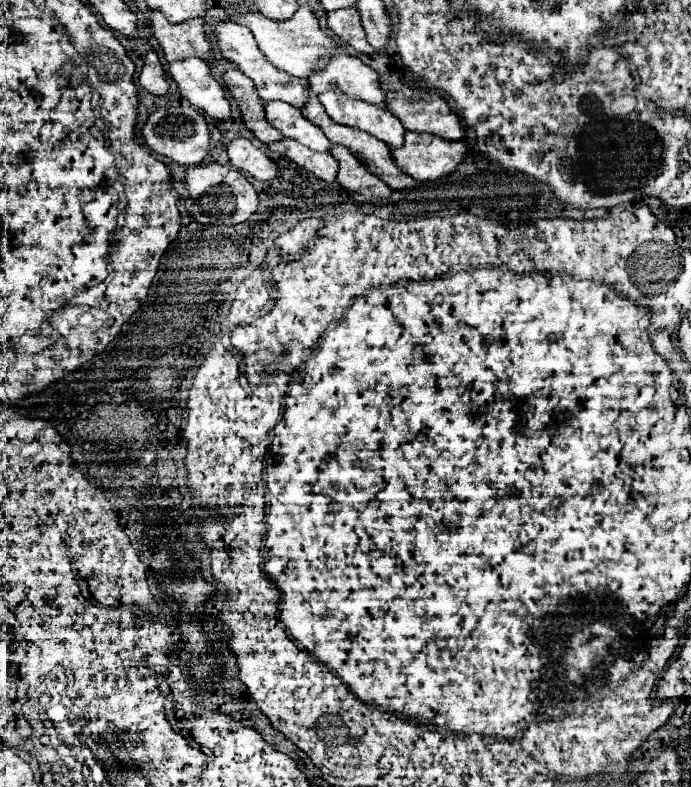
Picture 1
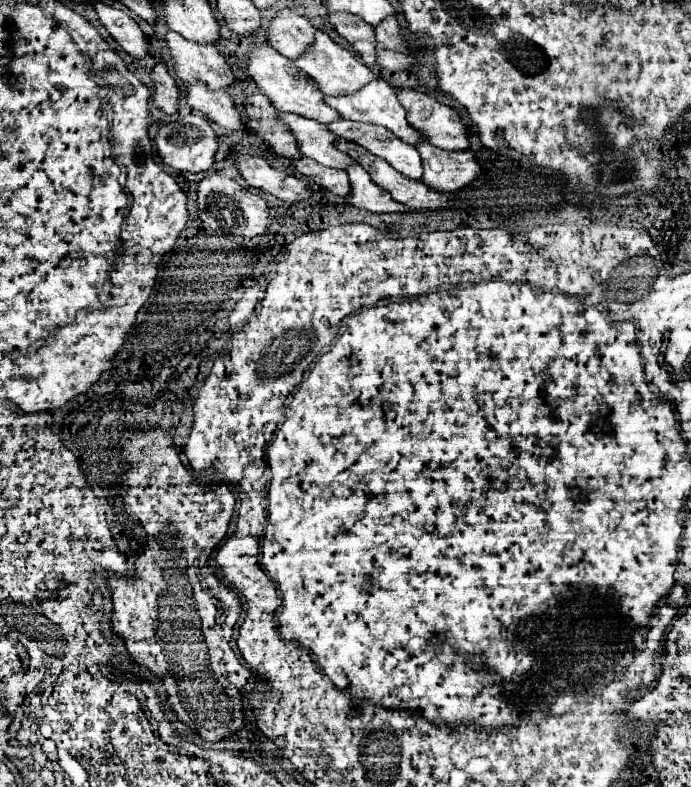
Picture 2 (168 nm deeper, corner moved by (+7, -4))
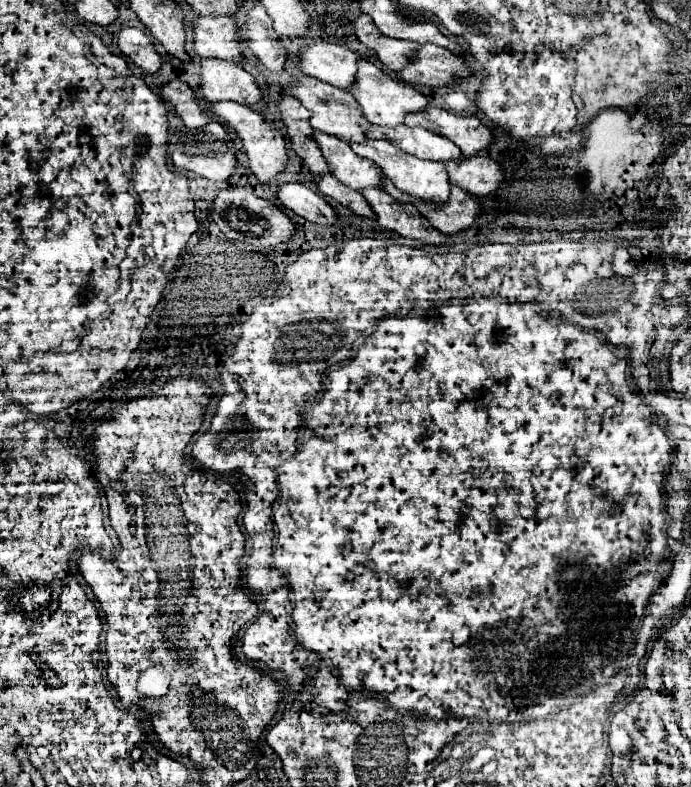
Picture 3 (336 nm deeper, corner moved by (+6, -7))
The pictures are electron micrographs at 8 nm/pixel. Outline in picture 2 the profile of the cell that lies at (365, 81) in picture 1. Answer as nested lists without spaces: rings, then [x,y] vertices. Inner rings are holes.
[[[374,79],[370,83],[366,83],[362,89],[354,91],[354,93],[346,93],[346,95],[324,95],[324,103],[328,103],[332,109],[336,109],[344,119],[354,119],[354,121],[364,121],[364,123],[374,123],[374,125],[382,125],[386,129],[390,129],[396,137],[400,137],[402,141],[406,141],[408,145],[416,145],[422,139],[422,135],[418,135],[418,131],[414,131],[404,115],[404,107],[400,105],[394,87],[386,81],[386,79]]]

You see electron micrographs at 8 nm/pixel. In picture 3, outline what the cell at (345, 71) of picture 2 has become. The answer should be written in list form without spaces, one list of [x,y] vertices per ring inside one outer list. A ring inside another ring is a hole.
[[[359,60],[357,82],[355,82],[353,90],[349,90],[349,92],[355,94],[355,100],[363,108],[365,118],[371,124],[377,124],[377,126],[395,128],[395,126],[403,124],[403,120],[405,120],[407,114],[421,112],[421,110],[427,108],[427,98],[419,90],[415,90],[411,84],[395,80],[393,76],[389,76],[387,72],[383,72],[381,68],[377,68],[375,64],[371,64],[367,60]]]

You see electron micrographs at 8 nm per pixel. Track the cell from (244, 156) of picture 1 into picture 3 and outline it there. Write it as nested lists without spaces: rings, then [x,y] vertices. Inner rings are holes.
[[[303,184],[281,186],[277,192],[277,198],[283,202],[285,208],[307,218],[309,222],[315,222],[315,224],[337,222],[337,212],[331,208],[331,204],[321,194],[305,188]]]

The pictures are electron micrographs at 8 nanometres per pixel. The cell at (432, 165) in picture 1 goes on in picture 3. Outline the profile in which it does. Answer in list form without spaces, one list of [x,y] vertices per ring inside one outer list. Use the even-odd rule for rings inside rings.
[[[471,156],[463,162],[449,162],[447,172],[455,186],[475,196],[487,196],[495,192],[505,180],[501,166],[485,156]]]

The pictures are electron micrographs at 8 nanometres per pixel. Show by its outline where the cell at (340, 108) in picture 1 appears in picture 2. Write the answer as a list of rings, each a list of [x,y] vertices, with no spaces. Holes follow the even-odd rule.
[[[336,119],[326,125],[332,133],[358,143],[360,147],[368,149],[370,153],[386,159],[396,171],[400,171],[404,177],[420,179],[422,177],[422,163],[418,151],[398,139],[392,131],[386,131],[386,127],[370,125],[362,121],[350,121],[350,119]]]

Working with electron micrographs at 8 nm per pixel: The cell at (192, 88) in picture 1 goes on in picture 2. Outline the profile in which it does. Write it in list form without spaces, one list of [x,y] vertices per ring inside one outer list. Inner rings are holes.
[[[202,81],[186,83],[186,103],[224,129],[240,127],[240,115],[234,109],[232,97],[224,89],[210,91]]]

